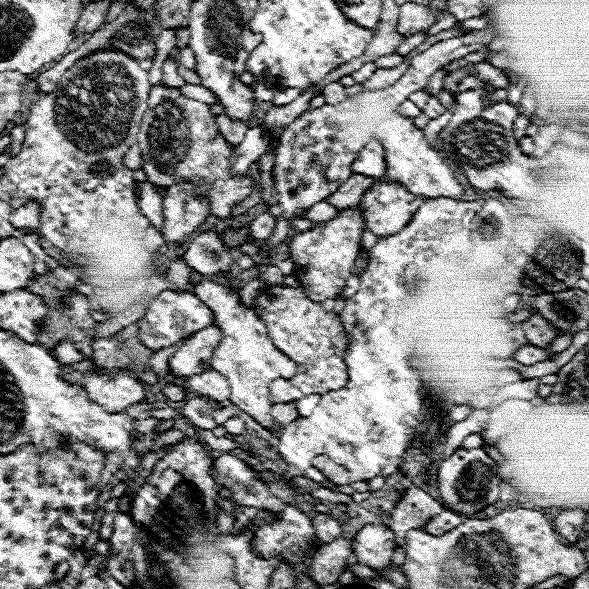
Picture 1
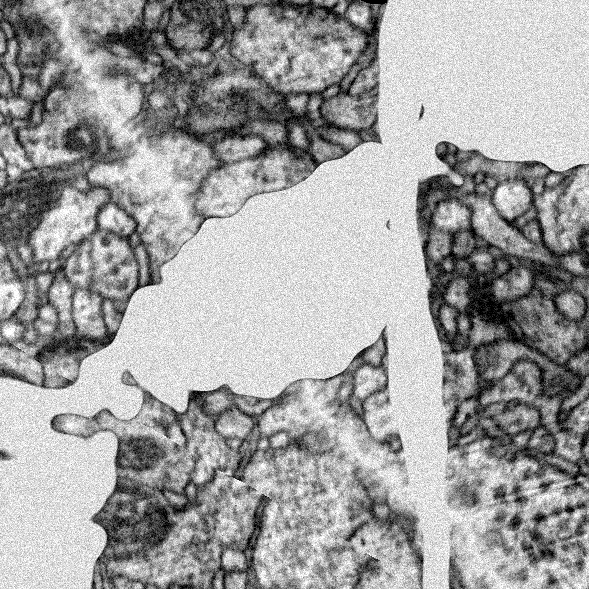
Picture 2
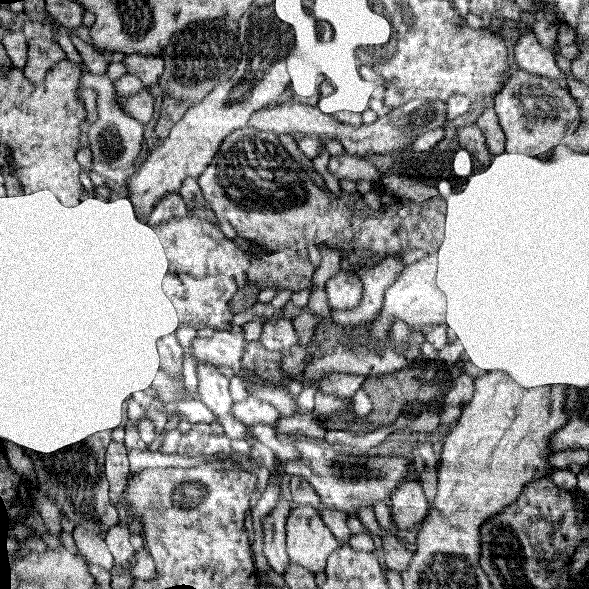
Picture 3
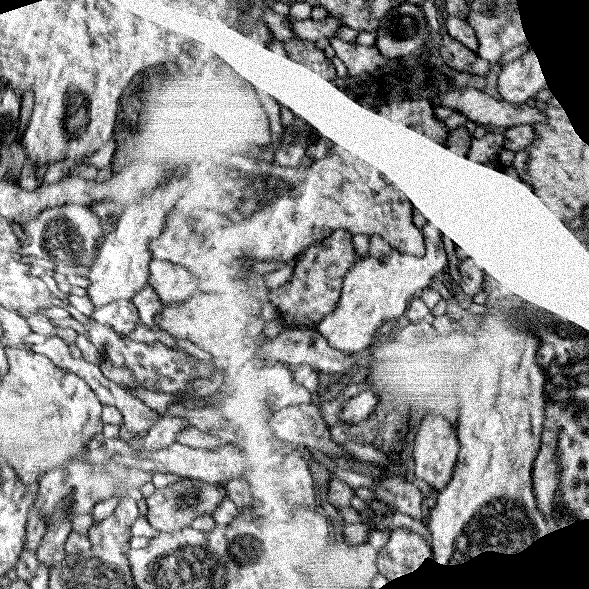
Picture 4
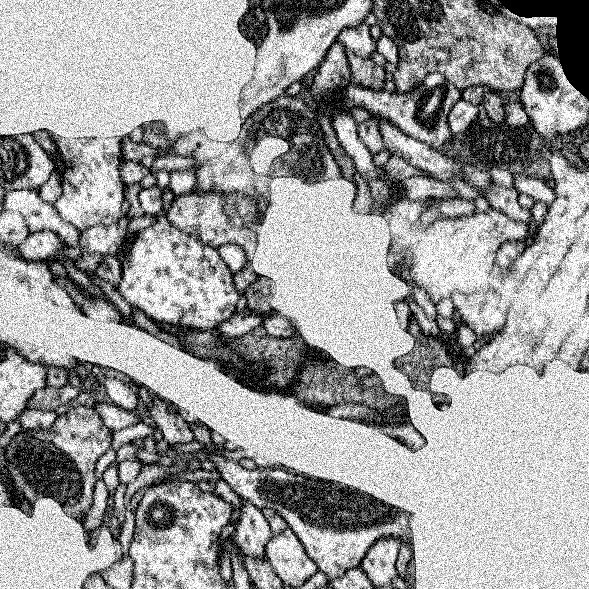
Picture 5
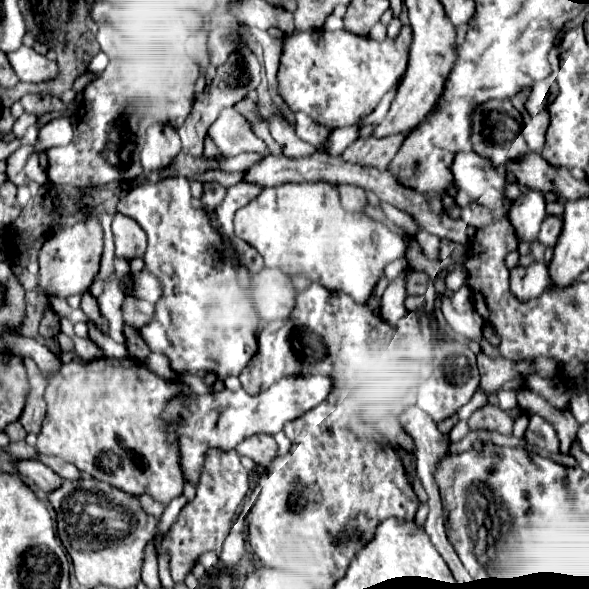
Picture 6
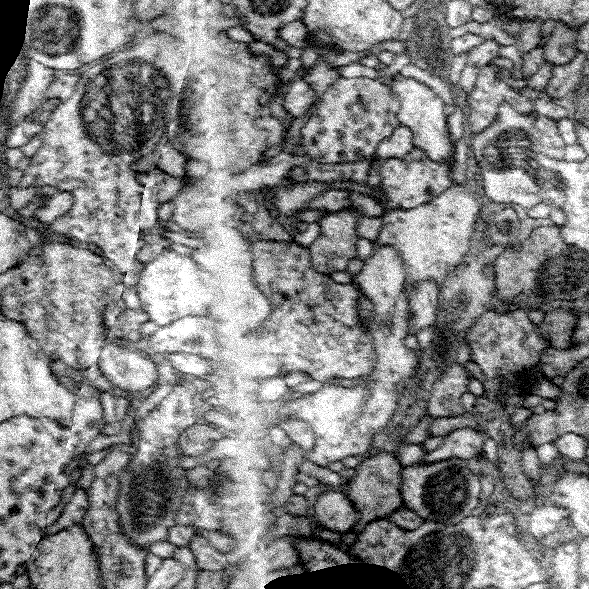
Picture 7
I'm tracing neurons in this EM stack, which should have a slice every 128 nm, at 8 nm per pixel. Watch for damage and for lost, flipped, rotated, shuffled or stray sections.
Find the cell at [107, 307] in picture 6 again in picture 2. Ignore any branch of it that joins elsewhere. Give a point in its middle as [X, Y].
[87, 306]

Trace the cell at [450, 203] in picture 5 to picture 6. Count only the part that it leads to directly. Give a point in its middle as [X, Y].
[416, 283]

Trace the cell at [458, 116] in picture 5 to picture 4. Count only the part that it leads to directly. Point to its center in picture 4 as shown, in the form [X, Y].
[359, 61]

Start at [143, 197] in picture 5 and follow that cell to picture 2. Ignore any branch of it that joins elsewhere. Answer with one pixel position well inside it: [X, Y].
[111, 219]

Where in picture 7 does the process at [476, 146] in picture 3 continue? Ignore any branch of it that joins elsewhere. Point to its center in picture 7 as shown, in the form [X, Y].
[374, 493]

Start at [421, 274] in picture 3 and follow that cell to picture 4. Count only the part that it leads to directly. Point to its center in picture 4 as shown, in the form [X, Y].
[375, 294]

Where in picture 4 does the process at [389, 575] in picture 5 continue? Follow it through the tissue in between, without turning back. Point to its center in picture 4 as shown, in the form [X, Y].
[436, 445]

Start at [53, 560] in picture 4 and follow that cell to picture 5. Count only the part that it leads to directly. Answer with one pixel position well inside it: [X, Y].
[47, 400]

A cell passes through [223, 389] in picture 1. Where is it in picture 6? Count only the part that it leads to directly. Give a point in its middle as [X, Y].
[333, 481]

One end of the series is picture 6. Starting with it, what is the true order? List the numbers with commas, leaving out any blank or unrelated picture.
6, 2, 7, 1, 4, 3, 5

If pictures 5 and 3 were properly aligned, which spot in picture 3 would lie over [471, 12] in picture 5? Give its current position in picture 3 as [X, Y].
[452, 34]

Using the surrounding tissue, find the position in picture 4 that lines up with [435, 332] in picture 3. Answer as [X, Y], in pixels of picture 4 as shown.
[409, 299]

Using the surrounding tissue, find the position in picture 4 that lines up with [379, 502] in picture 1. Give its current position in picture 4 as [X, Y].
[471, 100]

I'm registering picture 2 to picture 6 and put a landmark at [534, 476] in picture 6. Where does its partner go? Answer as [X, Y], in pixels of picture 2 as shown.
[522, 477]

